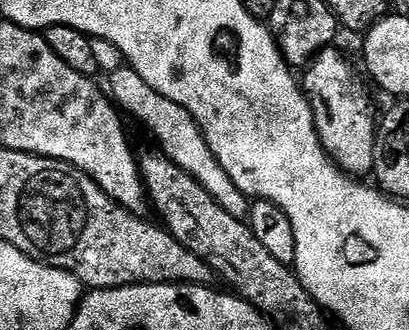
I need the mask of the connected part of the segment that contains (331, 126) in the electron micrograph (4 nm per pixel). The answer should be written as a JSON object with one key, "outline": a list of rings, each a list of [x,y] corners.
{"outline":[[[323,49],[303,70],[302,88],[312,107],[312,118],[320,145],[333,163],[349,175],[371,174],[374,163],[377,118],[372,118],[372,105],[362,82],[356,78],[352,65],[336,50]]]}

